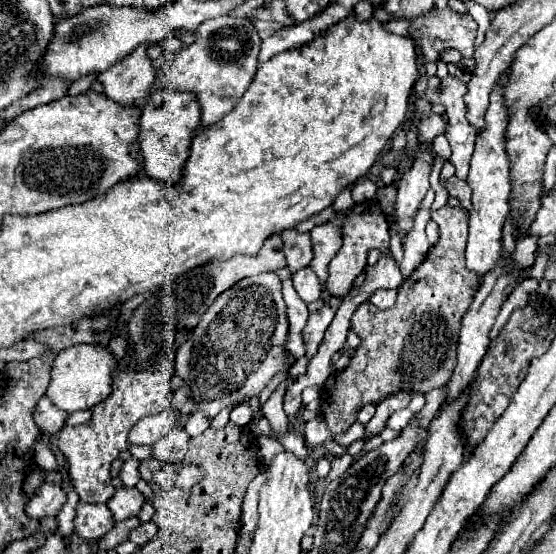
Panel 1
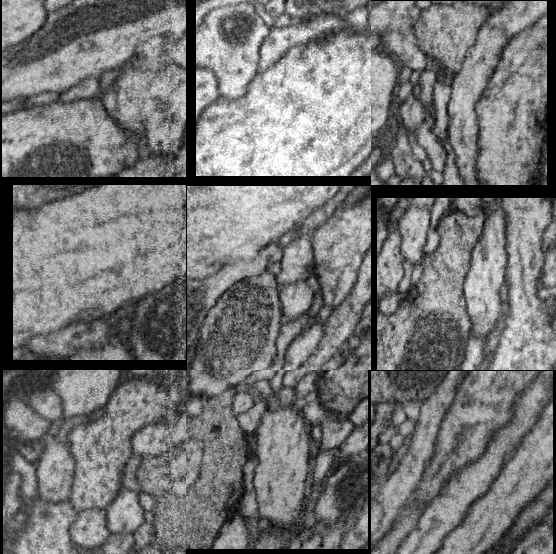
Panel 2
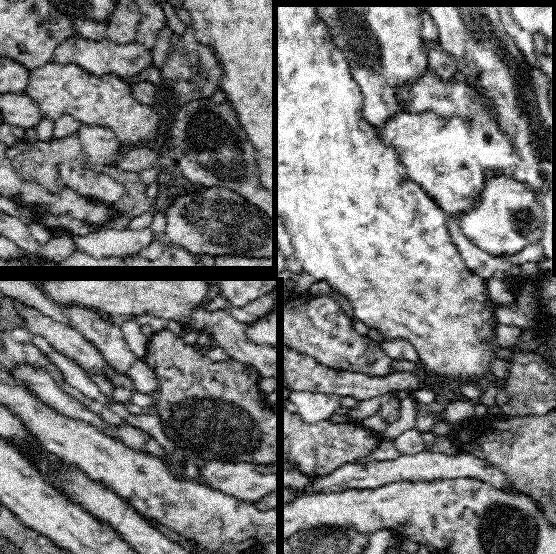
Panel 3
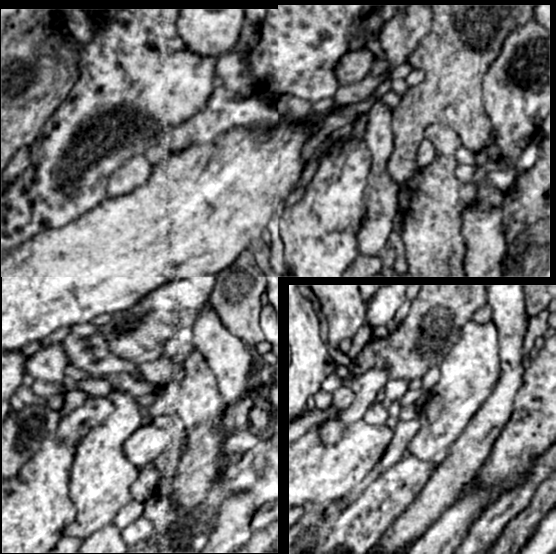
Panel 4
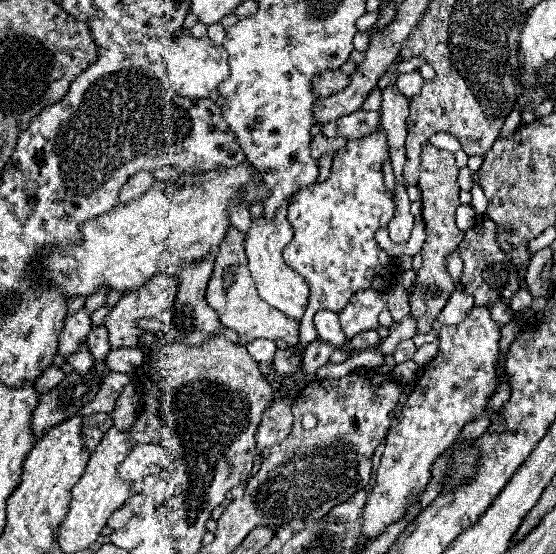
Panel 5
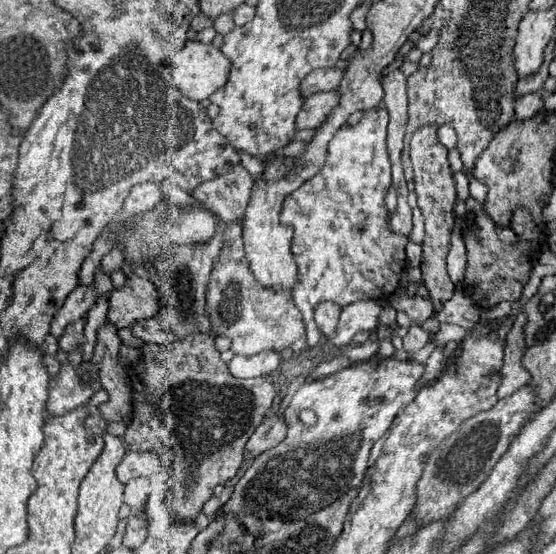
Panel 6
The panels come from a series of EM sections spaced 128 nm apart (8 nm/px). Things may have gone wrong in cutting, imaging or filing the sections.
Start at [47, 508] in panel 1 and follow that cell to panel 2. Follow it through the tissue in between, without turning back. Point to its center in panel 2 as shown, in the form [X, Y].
[56, 465]

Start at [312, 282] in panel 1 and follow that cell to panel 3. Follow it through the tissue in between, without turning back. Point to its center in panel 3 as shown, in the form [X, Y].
[239, 288]

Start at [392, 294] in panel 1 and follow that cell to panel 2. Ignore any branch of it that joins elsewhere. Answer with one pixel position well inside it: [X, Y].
[390, 306]

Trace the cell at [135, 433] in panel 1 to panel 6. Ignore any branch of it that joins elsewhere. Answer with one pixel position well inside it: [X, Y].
[136, 465]

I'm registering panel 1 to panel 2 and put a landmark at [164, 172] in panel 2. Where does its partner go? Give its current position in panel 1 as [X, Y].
[162, 180]

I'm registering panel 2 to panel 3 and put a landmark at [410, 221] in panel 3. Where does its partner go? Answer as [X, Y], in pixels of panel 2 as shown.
[229, 130]

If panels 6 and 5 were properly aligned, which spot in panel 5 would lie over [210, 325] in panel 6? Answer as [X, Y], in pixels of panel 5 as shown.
[208, 313]

